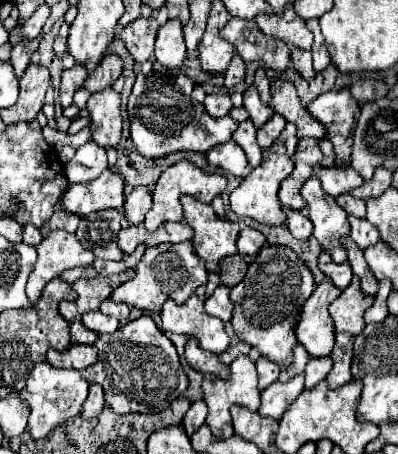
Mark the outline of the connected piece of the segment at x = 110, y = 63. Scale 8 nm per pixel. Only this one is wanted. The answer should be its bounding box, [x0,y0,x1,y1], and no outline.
[83,54,123,94]

